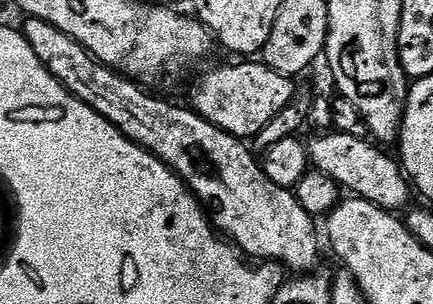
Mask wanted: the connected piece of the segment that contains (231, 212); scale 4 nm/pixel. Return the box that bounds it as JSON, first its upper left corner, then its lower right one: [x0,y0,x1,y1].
[20,16,318,274]

